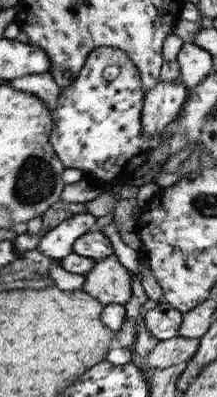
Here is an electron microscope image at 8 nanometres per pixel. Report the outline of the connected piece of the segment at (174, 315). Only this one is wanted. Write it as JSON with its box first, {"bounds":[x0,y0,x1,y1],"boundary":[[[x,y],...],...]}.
{"bounds":[144,301,184,341],"boundary":[[[166,301],[159,303],[154,309],[144,312],[147,330],[159,341],[178,336],[182,319],[184,319],[184,315]]]}

